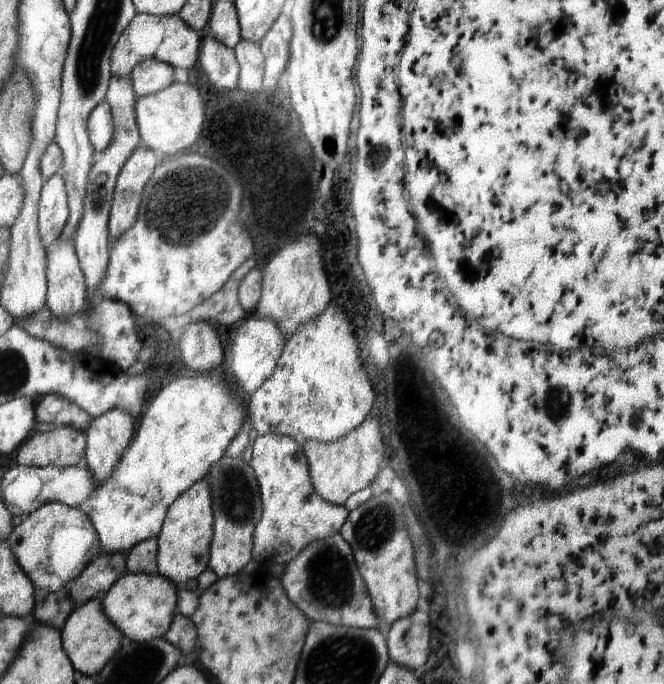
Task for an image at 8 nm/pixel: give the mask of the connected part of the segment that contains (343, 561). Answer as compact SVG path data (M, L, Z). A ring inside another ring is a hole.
M341 533L312 541L296 558L287 562L280 582L286 596L310 622L322 621L334 626L362 629L378 627L378 616L368 596L366 584L356 566L352 548Z

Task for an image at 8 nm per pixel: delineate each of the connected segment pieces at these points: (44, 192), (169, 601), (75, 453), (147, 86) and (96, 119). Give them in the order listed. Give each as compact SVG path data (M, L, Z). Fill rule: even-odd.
M59 172L44 182L39 196L38 212L39 233L47 249L59 238L69 217L65 180Z
M124 573L114 584L102 601L106 618L120 630L125 641L137 641L143 645L155 639L163 639L170 628L170 622L177 610L177 590L170 580L162 575Z
M60 425L48 432L33 432L33 434L18 448L16 460L19 465L27 468L74 466L84 461L86 432Z
M142 60L130 74L137 98L156 94L174 83L174 67L165 62Z
M102 101L90 113L87 129L91 145L96 153L101 154L113 139L114 127L110 105Z

